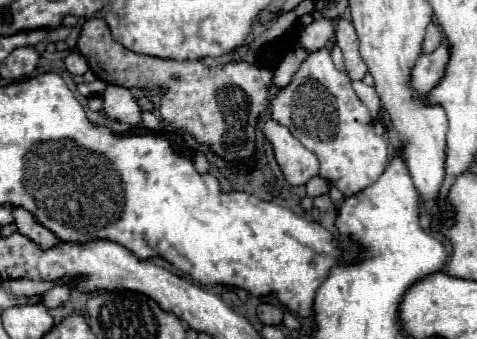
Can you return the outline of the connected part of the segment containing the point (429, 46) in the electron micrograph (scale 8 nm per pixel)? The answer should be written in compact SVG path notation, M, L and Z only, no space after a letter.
M431 22L427 26L427 34L423 40L423 54L431 54L441 42L443 42L443 32L439 30L439 26L435 22Z

